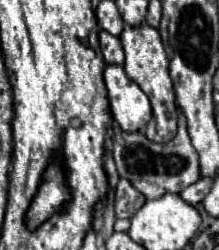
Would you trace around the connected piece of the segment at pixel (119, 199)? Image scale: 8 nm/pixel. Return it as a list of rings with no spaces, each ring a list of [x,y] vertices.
[[[120,178],[116,188],[116,216],[118,218],[132,218],[136,210],[146,202],[146,198],[124,178]]]

